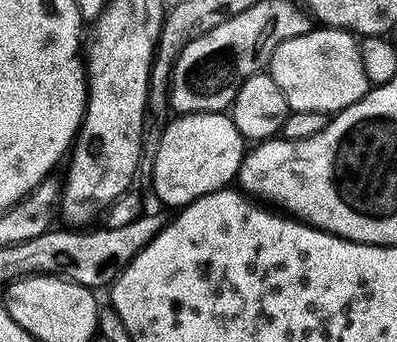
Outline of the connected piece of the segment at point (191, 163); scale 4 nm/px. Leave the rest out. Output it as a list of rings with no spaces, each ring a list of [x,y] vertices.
[[[182,114],[165,130],[157,146],[157,159],[153,162],[153,190],[165,206],[184,208],[203,196],[211,196],[220,190],[228,190],[237,182],[237,174],[247,153],[247,140],[235,128],[232,117],[223,114]]]

